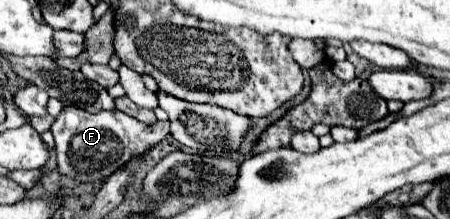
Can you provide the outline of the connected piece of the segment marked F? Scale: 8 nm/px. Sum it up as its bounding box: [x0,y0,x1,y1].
[50,105,170,183]

